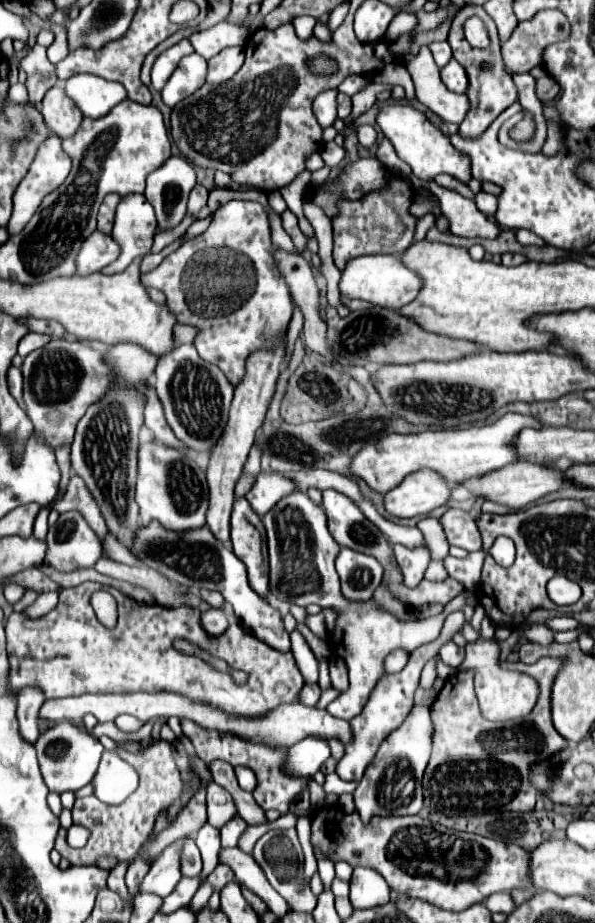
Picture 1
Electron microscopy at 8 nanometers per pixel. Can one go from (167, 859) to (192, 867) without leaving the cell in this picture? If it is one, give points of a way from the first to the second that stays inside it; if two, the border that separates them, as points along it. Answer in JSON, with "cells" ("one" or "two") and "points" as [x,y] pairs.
{"cells":"two","points":[[182,840],[183,850],[181,851],[180,856],[180,868],[181,873],[184,876]]}

